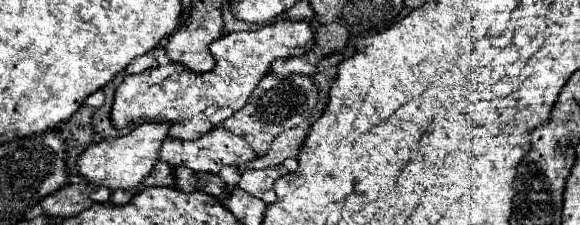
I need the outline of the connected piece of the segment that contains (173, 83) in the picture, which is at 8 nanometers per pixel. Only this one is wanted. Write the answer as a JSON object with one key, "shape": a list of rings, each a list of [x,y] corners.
{"shape":[[[277,20],[261,26],[259,30],[225,34],[211,44],[215,68],[205,74],[191,72],[179,62],[169,62],[167,66],[157,66],[135,76],[127,76],[115,92],[111,122],[115,128],[125,128],[129,124],[141,124],[145,120],[167,120],[171,122],[169,134],[173,138],[197,140],[245,106],[249,94],[267,74],[273,60],[309,52],[315,44],[313,38],[315,36],[311,22],[307,20]]]}

